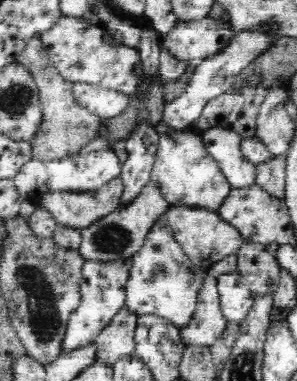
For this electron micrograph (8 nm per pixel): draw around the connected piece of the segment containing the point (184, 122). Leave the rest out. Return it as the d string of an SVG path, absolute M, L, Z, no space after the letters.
M239 32L233 40L229 41L226 48L218 51L215 55L209 56L206 60L201 60L186 91L165 107L165 120L173 129L184 130L193 126L194 121L200 117L203 109L211 106L213 100L224 95L230 89L234 77L260 55L264 49L267 49L271 40L266 38L262 32L257 34Z

